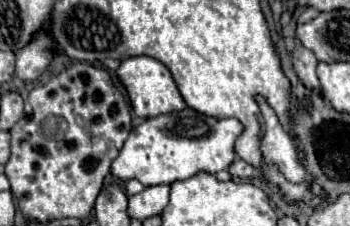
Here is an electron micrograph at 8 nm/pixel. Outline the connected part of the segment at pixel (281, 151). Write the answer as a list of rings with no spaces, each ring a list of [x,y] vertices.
[[[257,98],[257,102],[265,120],[265,136],[261,140],[263,160],[267,164],[275,164],[289,182],[309,182],[311,176],[307,168],[299,164],[297,158],[297,142],[289,136],[289,132],[283,130],[273,108],[269,108],[269,104],[263,98]]]

